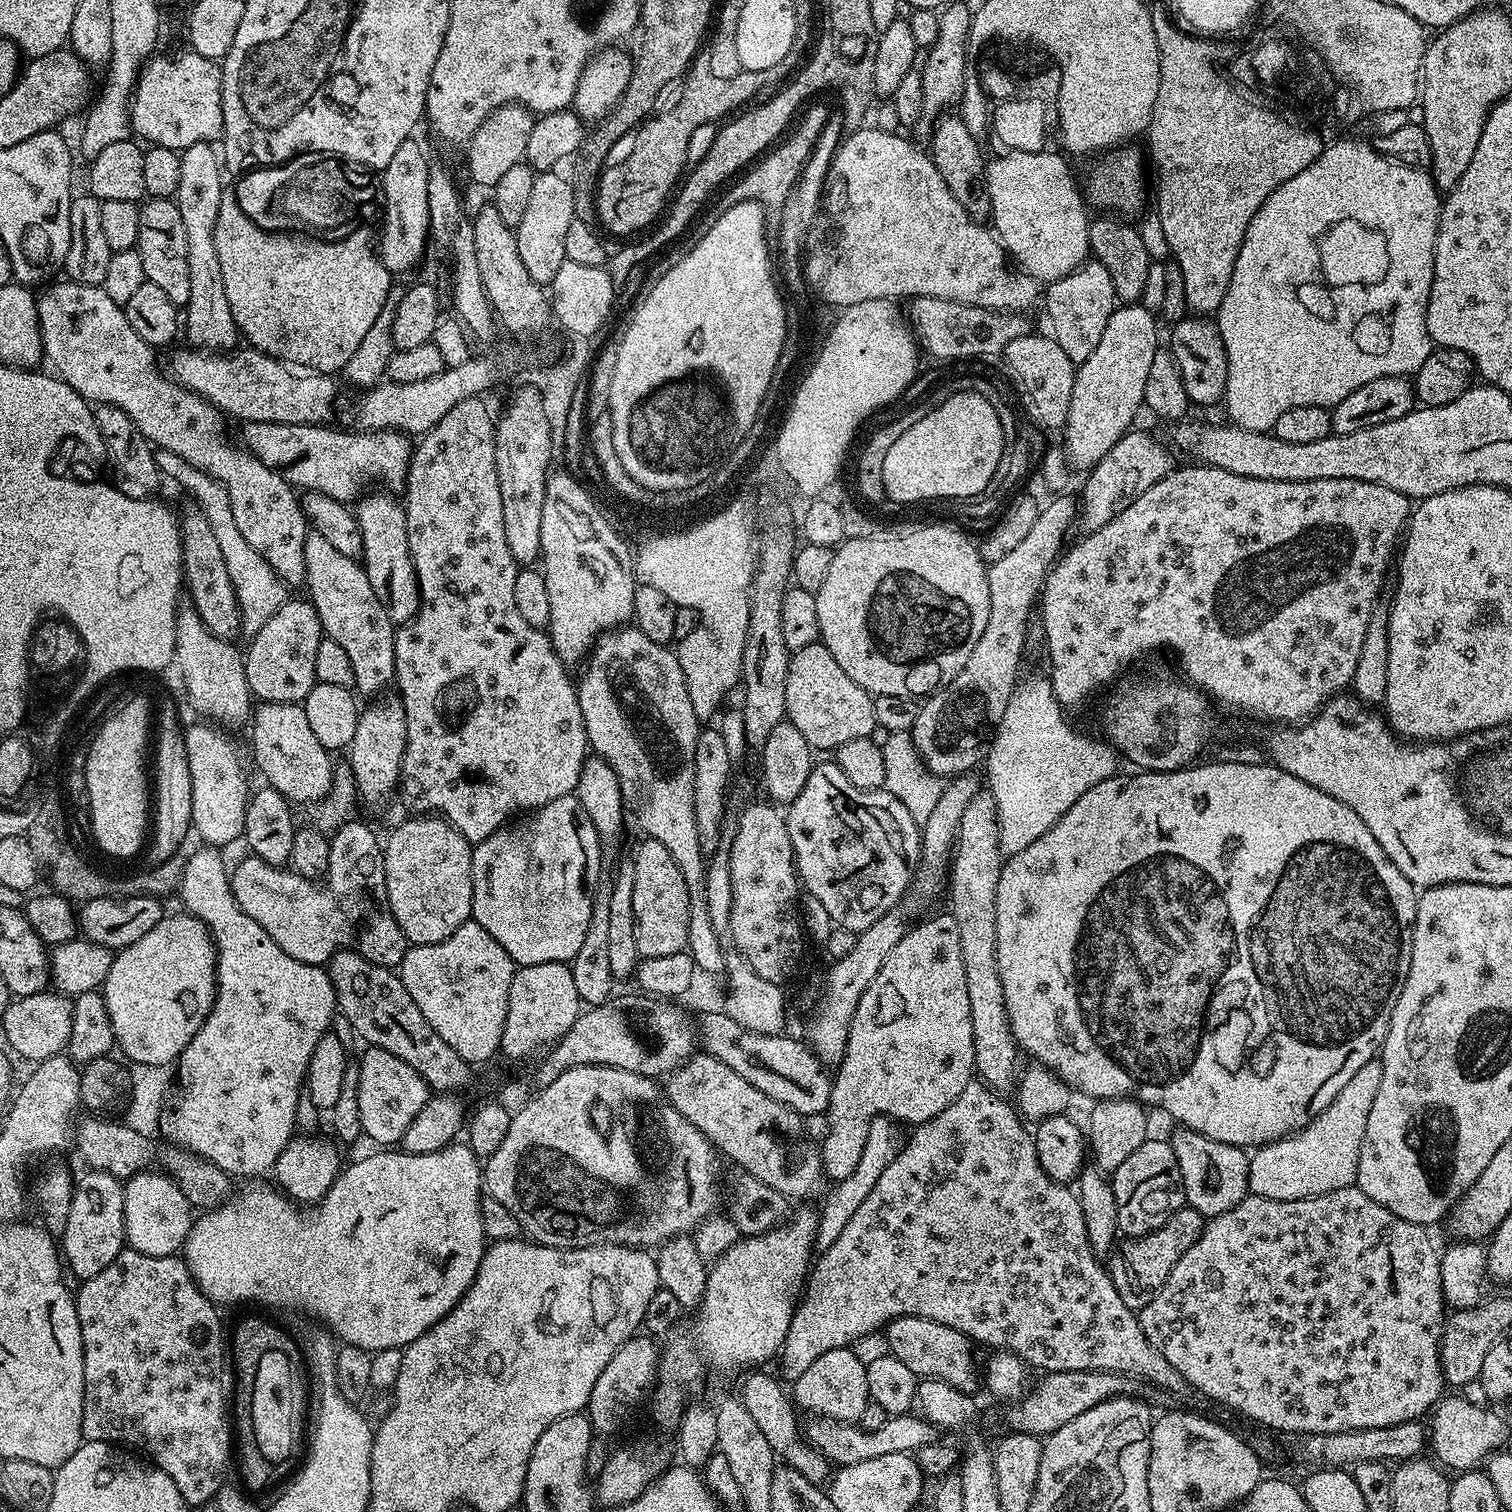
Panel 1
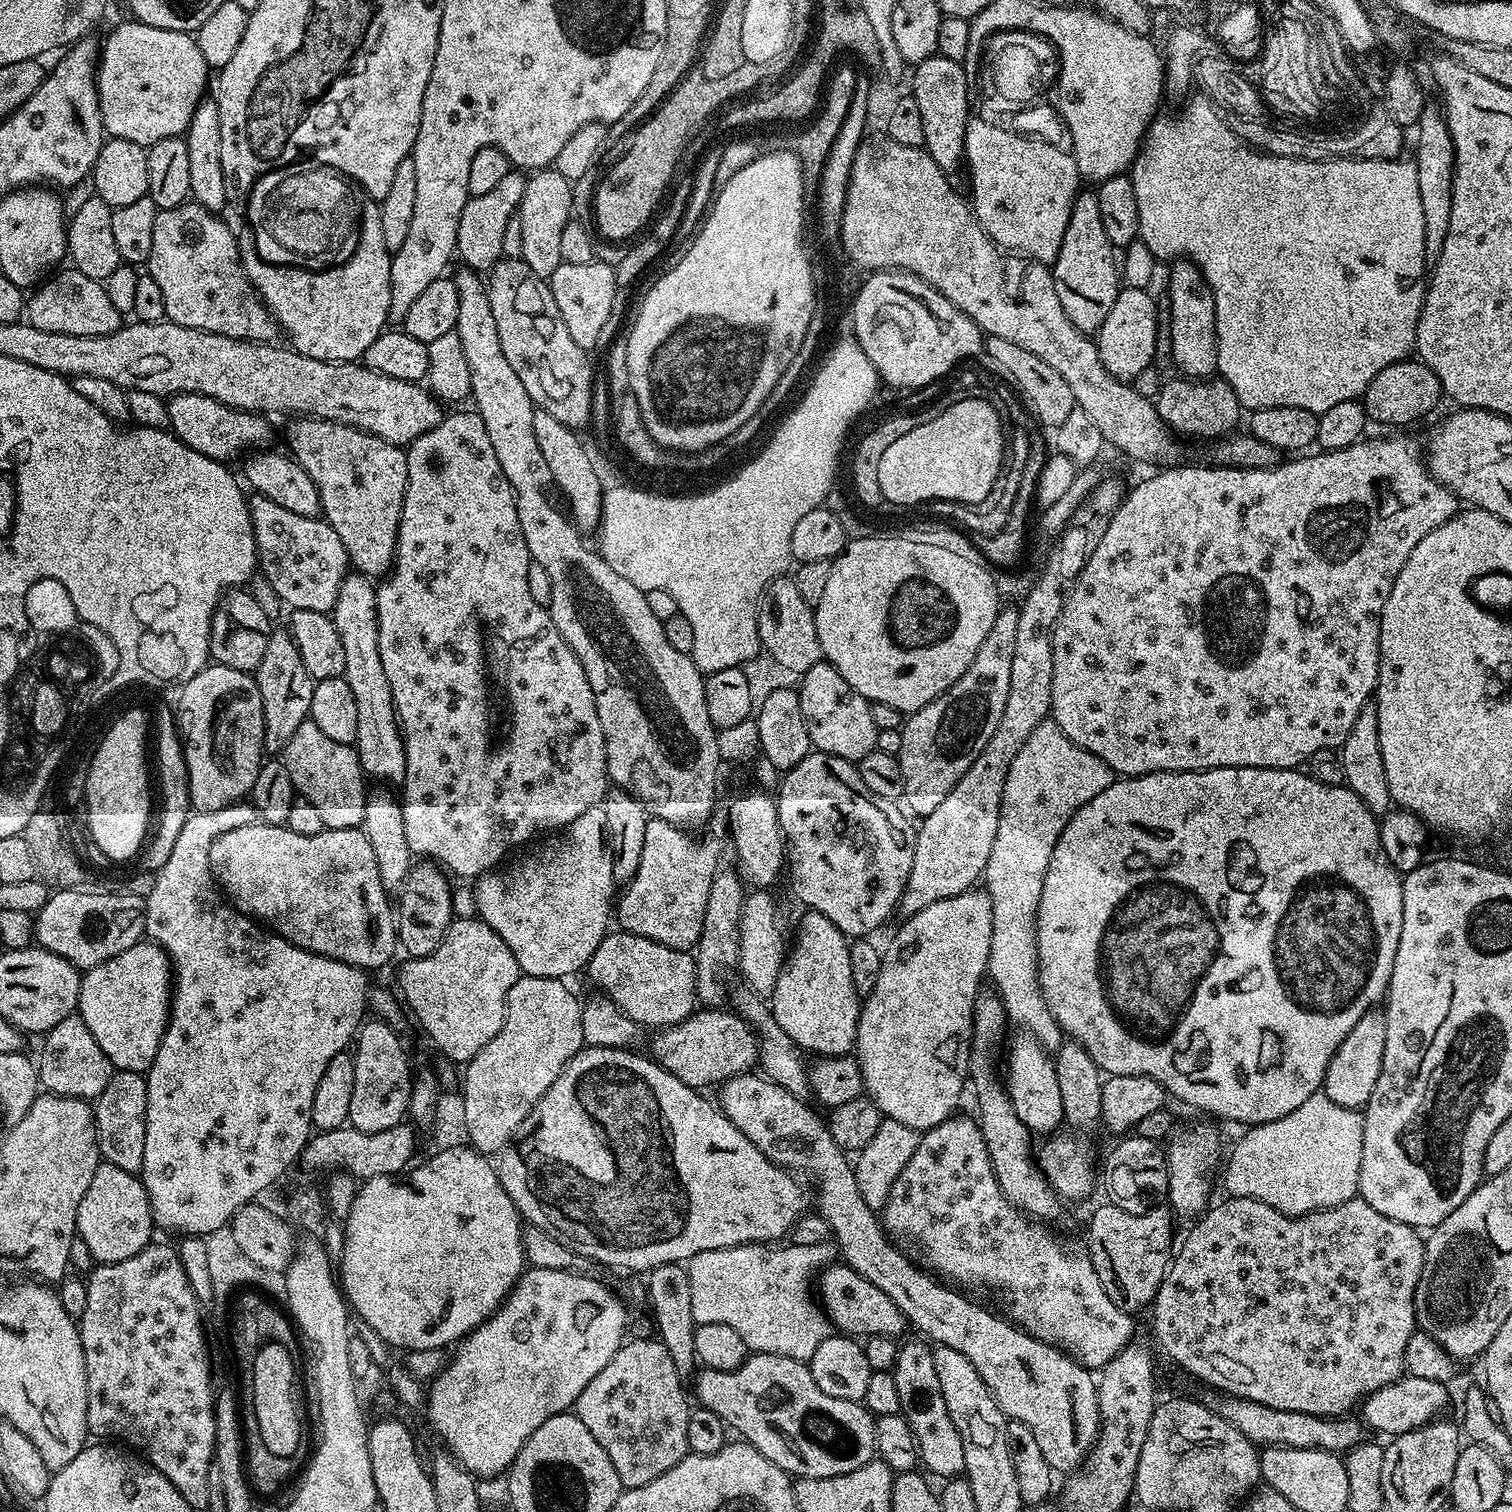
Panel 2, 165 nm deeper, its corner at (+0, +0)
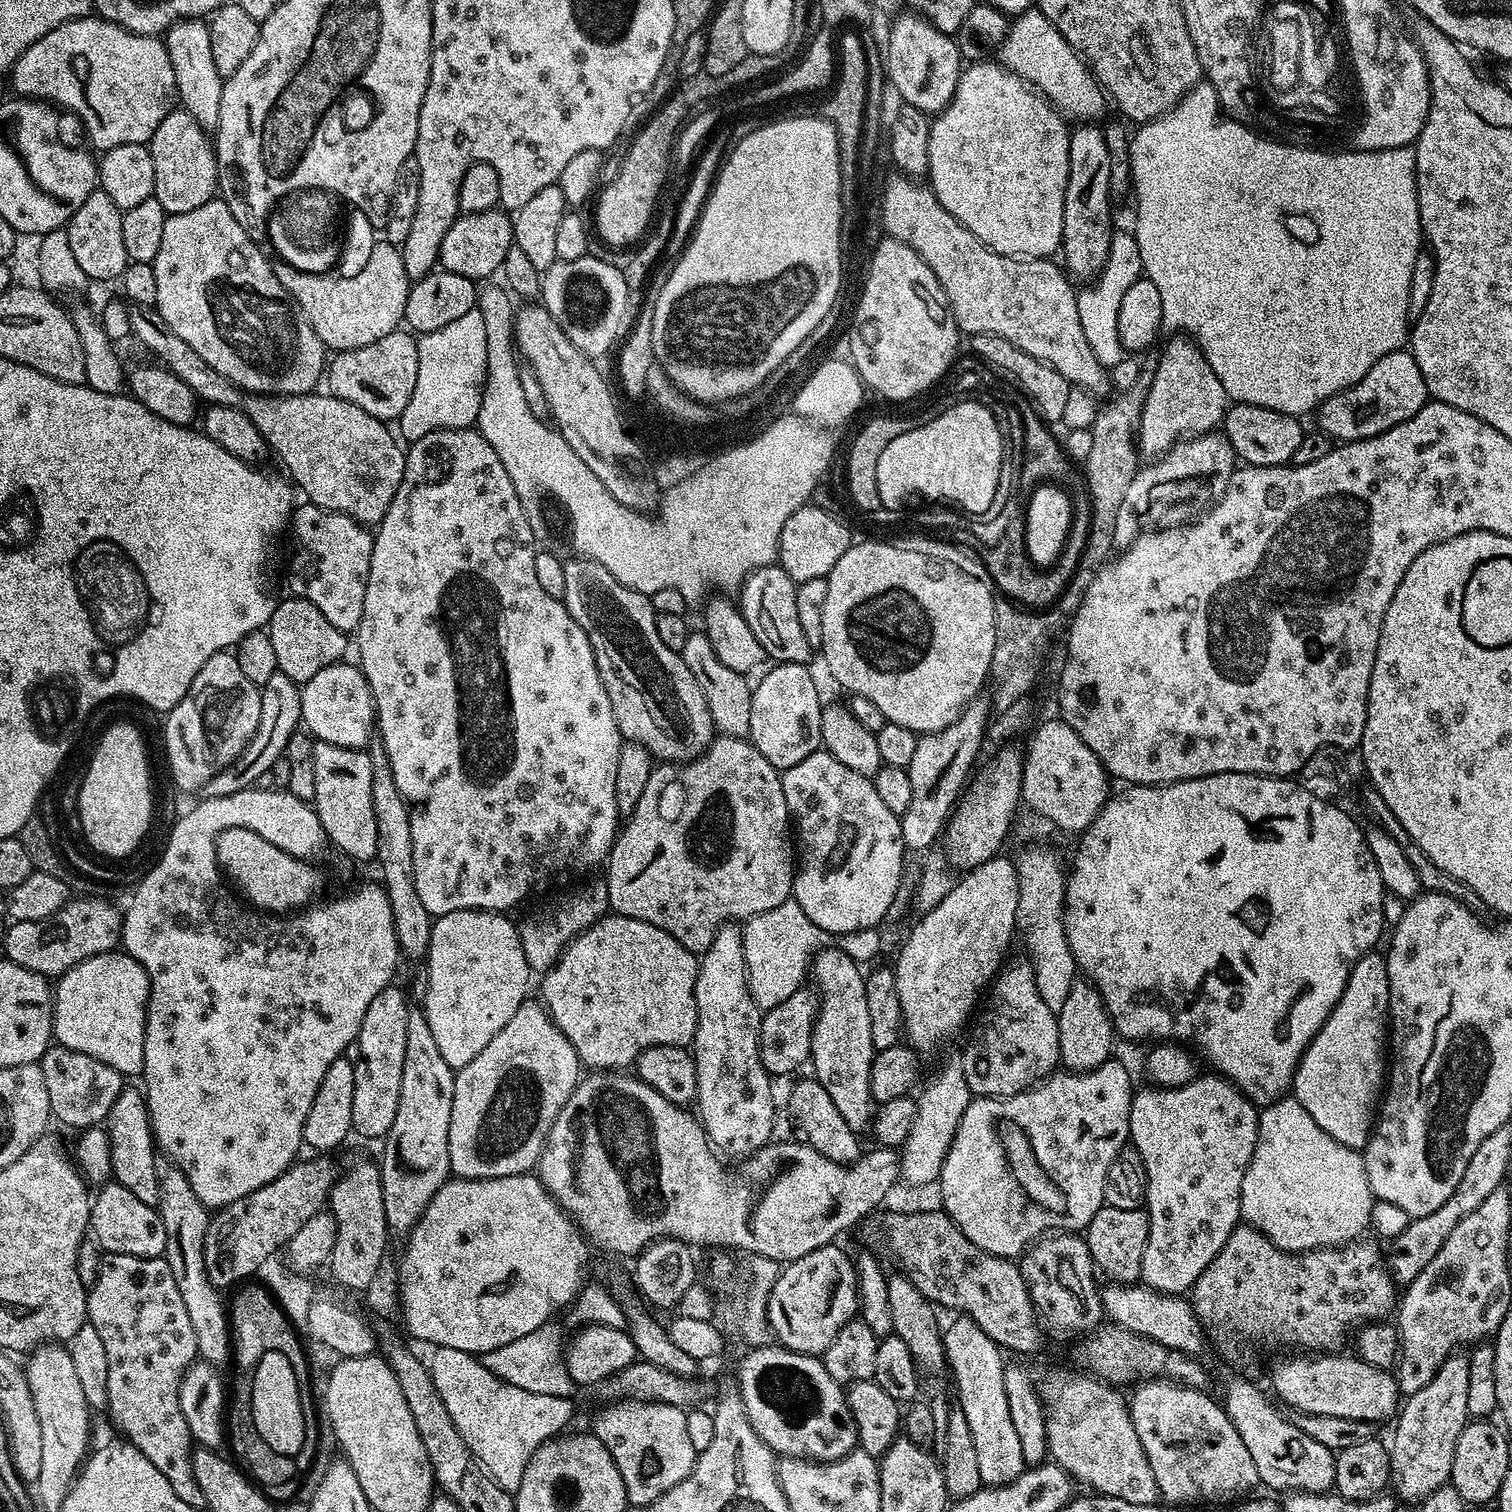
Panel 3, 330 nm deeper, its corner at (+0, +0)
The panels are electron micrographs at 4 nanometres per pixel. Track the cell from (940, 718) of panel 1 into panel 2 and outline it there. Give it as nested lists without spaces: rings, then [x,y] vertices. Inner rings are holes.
[[[1001,607],[990,634],[986,634],[974,662],[934,702],[922,706],[903,721],[899,729],[902,744],[898,755],[902,766],[904,783],[903,803],[908,803],[907,811],[913,817],[929,816],[933,810],[954,790],[954,786],[970,770],[974,758],[994,738],[998,722],[1002,719],[1002,709],[1006,707],[1006,697],[1010,694],[1010,669],[1014,663],[1014,641],[1018,631],[1019,607]]]

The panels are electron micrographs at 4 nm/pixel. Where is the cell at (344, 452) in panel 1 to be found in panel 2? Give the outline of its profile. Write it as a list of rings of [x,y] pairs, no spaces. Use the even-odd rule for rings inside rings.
[[[178,392],[167,401],[170,422],[168,428],[190,450],[198,450],[198,454],[206,454],[206,458],[214,458],[221,462],[231,461],[231,456],[239,452],[251,453],[253,450],[264,450],[272,440],[272,428],[263,415],[254,412],[242,412],[239,408],[227,408],[222,402],[210,398],[206,394]]]

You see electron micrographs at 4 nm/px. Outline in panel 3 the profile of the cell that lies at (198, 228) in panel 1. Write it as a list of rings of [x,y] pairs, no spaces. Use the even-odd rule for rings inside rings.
[[[203,19],[180,20],[162,36],[166,50],[170,54],[170,66],[174,66],[174,82],[178,104],[188,112],[205,132],[215,133],[218,114],[222,110],[222,90],[225,77],[218,74],[214,63],[214,53],[210,46],[210,30]]]

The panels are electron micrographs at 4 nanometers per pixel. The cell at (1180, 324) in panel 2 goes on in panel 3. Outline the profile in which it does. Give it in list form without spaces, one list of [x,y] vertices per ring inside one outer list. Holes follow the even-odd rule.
[[[1179,335],[1158,352],[1157,372],[1142,410],[1138,449],[1139,455],[1144,458],[1159,458],[1180,441],[1213,431],[1230,407],[1222,382],[1218,382],[1214,370],[1210,370],[1210,362],[1206,362],[1196,341],[1187,335]]]

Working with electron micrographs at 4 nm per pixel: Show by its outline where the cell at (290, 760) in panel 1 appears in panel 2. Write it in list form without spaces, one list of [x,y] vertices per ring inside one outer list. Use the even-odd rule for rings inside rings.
[[[309,718],[294,730],[294,738],[290,738],[283,750],[282,761],[289,771],[295,795],[318,810],[325,828],[361,827],[369,793],[364,792],[366,777],[353,745],[334,742]]]

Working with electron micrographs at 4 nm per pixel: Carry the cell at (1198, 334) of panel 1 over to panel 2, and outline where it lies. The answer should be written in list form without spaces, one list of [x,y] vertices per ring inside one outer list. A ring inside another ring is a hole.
[[[1175,378],[1165,379],[1160,393],[1155,396],[1156,413],[1166,427],[1177,437],[1197,436],[1200,440],[1215,442],[1237,431],[1242,409],[1234,390],[1225,380],[1219,378]]]

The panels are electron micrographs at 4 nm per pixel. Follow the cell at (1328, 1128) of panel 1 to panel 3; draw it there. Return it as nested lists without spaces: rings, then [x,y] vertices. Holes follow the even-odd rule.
[[[1288,1094],[1273,1104],[1263,1105],[1259,1114],[1258,1142],[1242,1178],[1241,1221],[1270,1238],[1270,1242],[1284,1252],[1335,1248],[1363,1237],[1369,1231],[1374,1207],[1363,1155],[1357,1149],[1342,1146],[1342,1142],[1330,1138],[1330,1134],[1326,1134],[1310,1114],[1306,1114],[1295,1095]]]

